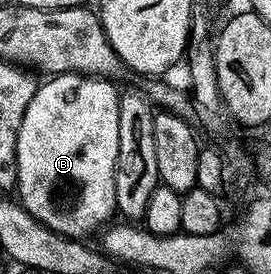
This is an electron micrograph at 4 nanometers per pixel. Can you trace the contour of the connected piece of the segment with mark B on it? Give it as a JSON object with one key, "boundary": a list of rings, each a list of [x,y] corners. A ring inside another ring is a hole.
{"boundary":[[[70,73],[46,78],[38,86],[31,105],[27,105],[23,125],[17,131],[16,198],[25,206],[27,213],[31,213],[31,217],[69,239],[84,240],[89,237],[85,235],[92,231],[100,232],[117,211],[115,161],[119,157],[121,95],[113,87],[116,86],[110,80],[91,75]]]}

